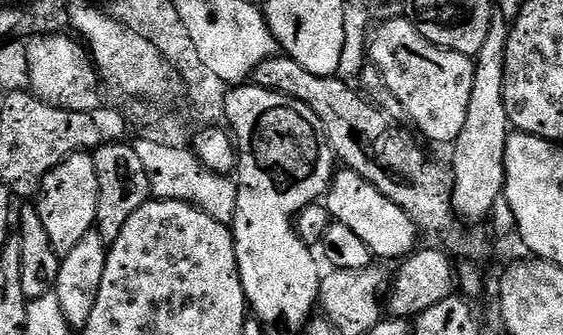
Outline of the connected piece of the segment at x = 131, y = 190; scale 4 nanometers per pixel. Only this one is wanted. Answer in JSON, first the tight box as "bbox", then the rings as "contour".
{"bbox":[90,140,150,244],"contour":[[[124,140],[99,146],[91,155],[90,161],[96,165],[98,192],[100,193],[94,230],[102,236],[104,242],[111,244],[114,240],[118,240],[118,232],[126,228],[126,220],[130,220],[130,216],[134,216],[134,212],[138,212],[142,204],[149,202],[150,180],[147,178],[145,165],[135,152],[134,146]]]}

